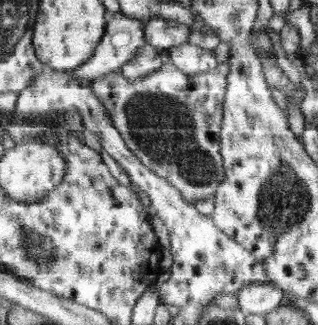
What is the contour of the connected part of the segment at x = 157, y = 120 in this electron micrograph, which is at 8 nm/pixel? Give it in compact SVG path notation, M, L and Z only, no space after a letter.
M230 59L220 63L211 72L203 72L197 75L187 75L183 70L178 68L175 64L169 62L164 64L161 69L158 69L151 77L139 78L138 80L129 79L125 77L122 72L110 73L103 78L92 80L92 90L105 108L111 114L110 119L113 125L120 130L123 139L126 141L127 147L142 159L146 166L165 179L168 179L177 189L184 195L184 198L189 202L196 203L203 201L203 199L217 199L217 190L220 186L219 183L225 179L225 169L223 169L223 156L221 155L221 140L222 140L222 127L225 117L225 105L228 97L228 75L231 74Z

